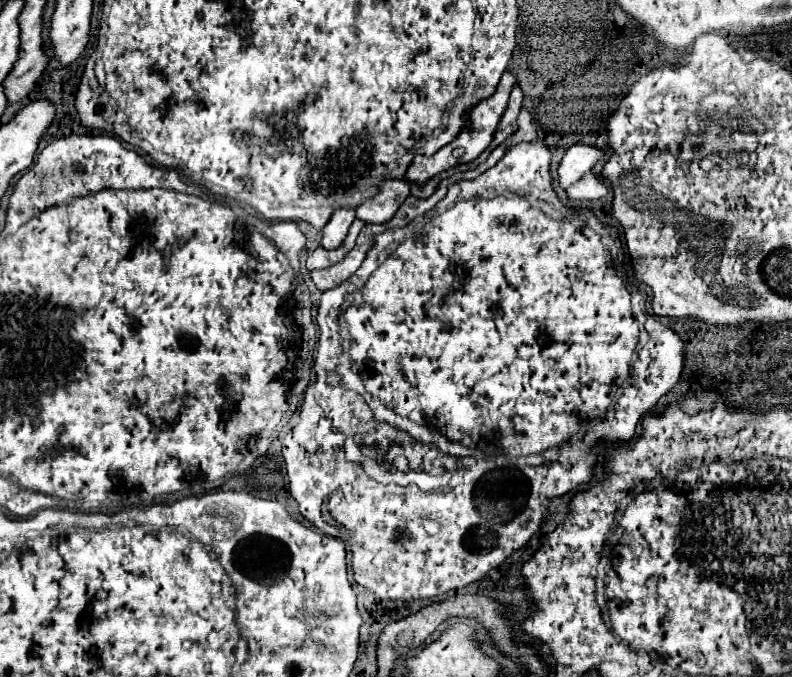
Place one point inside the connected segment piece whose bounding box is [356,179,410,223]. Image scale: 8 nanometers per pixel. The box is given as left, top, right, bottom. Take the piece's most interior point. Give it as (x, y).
(379, 209)

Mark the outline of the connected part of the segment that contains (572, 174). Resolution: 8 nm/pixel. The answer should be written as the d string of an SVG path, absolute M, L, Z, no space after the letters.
M572 145L558 165L558 183L562 189L568 189L572 183L582 179L598 159L604 157L604 151L588 145Z

